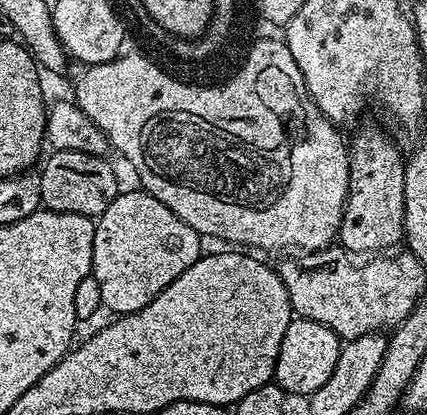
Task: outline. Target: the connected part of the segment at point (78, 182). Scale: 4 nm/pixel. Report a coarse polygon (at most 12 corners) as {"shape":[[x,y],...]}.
{"shape":[[53,151],[47,211],[100,217],[122,185],[105,157]]}

